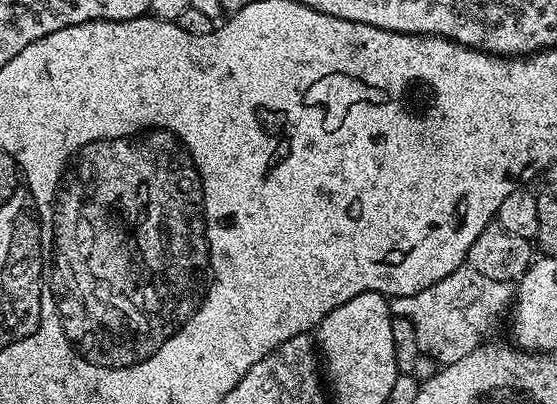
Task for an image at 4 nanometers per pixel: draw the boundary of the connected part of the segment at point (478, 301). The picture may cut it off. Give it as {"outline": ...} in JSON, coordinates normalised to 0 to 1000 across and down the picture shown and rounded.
{"outline":[[[831,656],[813,668],[811,678],[779,700],[777,708],[765,710],[763,718],[745,730],[707,733],[697,752],[704,782],[734,787],[743,800],[754,874],[774,881],[786,896],[786,903],[794,906],[835,886],[869,849],[876,834],[874,822],[887,807],[903,767],[907,772],[921,745],[923,705],[916,696],[892,698],[890,691],[876,688],[851,663]]]}

